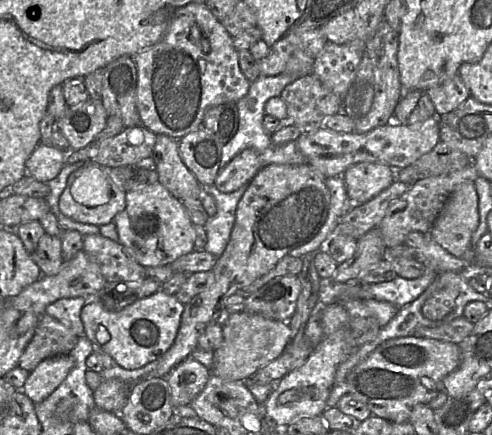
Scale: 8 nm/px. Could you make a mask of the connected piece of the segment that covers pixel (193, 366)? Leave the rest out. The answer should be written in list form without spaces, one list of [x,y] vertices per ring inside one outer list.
[[[192,357],[179,363],[166,376],[173,407],[190,405],[190,402],[205,387],[209,376],[210,369]]]

